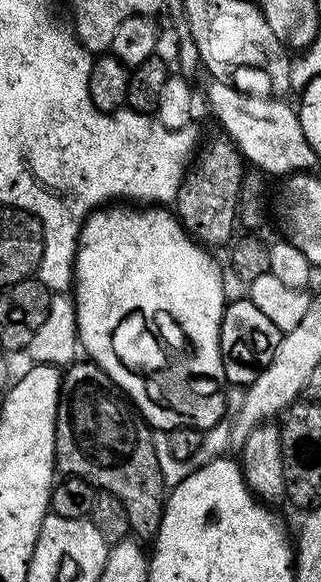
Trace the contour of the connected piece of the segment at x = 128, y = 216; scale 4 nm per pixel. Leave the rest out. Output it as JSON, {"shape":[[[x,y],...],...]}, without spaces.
{"shape":[[[108,207],[105,209],[99,209],[94,213],[89,214],[87,220],[84,221],[84,225],[81,229],[80,238],[78,240],[78,248],[76,250],[76,258],[73,262],[73,286],[74,292],[76,291],[76,297],[74,296],[74,304],[76,306],[76,330],[80,339],[80,346],[83,352],[87,355],[87,358],[93,362],[100,369],[106,371],[107,375],[113,382],[115,382],[117,388],[123,390],[125,396],[131,401],[131,404],[135,407],[136,411],[145,420],[149,428],[153,430],[165,431],[167,433],[173,432],[172,429],[178,429],[180,427],[194,427],[199,431],[205,431],[212,428],[221,420],[227,412],[227,406],[224,402],[224,393],[226,390],[227,381],[225,379],[225,369],[222,367],[221,349],[220,349],[220,331],[221,331],[221,319],[224,314],[224,306],[226,304],[226,296],[224,297],[224,279],[222,277],[222,269],[219,263],[209,254],[211,253],[207,248],[204,248],[197,240],[194,240],[188,232],[185,231],[183,225],[181,225],[179,218],[171,210],[164,210],[164,207],[142,207],[132,209],[112,209],[116,207]]]}

